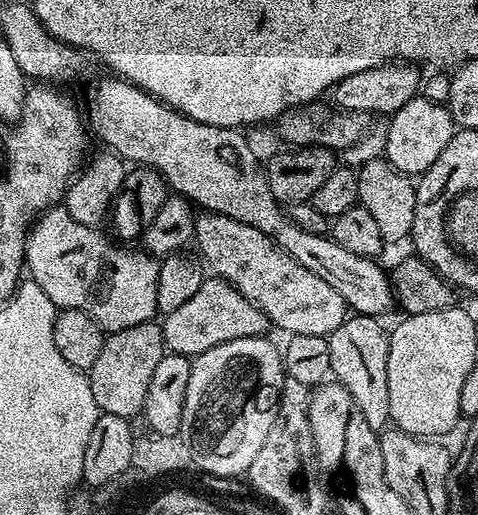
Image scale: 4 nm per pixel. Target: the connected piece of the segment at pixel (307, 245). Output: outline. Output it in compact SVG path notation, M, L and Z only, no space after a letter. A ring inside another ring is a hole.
M114 75L108 76L110 77L104 77L95 85L87 87L86 109L84 105L84 117L88 122L89 132L93 136L95 133L106 144L103 146L109 147L127 163L155 169L177 196L186 198L199 210L228 216L232 220L238 220L248 227L262 231L301 266L324 279L355 314L382 319L390 308L395 308L396 298L391 278L387 270L385 273L378 266L379 262L375 258L352 255L352 251L340 247L340 243L336 243L333 236L312 235L304 231L290 218L287 210L274 200L263 162L262 165L258 162L258 157L254 154L253 147L246 142L245 132L242 129L205 125L196 119L184 116L183 113L174 112L170 106L163 105L152 94L144 92L129 81L123 81Z

